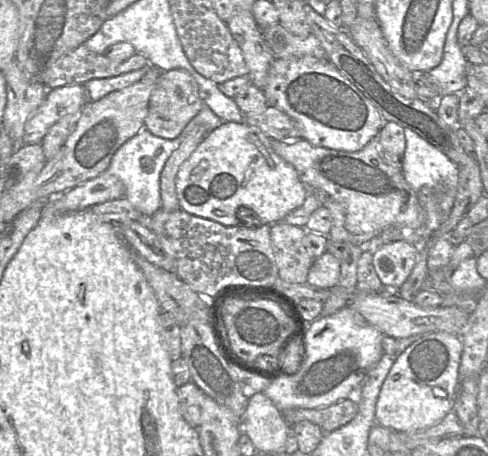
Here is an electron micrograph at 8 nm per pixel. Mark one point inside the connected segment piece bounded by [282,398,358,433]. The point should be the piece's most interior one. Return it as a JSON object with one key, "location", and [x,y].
{"location":[330,418]}

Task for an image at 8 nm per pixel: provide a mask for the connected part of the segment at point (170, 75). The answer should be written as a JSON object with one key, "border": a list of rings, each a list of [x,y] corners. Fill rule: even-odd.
{"border":[[[173,69],[162,73],[149,100],[145,127],[155,136],[172,140],[177,138],[187,124],[204,105],[196,80],[184,69]]]}

